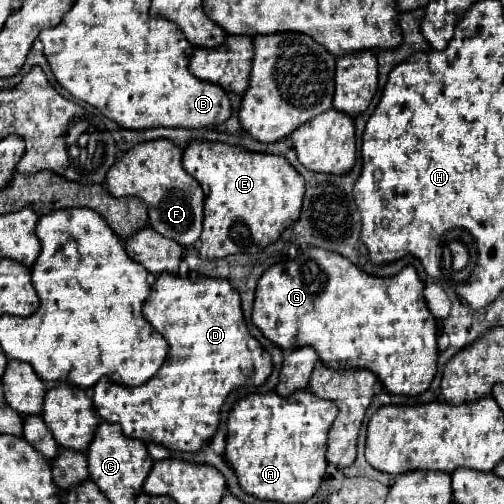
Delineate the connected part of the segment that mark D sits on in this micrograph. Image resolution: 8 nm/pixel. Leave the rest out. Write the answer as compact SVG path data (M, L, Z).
M164 272L156 278L142 312L150 326L170 342L170 350L160 368L160 376L156 374L146 384L136 388L118 386L110 380L100 380L92 388L94 408L102 420L120 424L122 432L128 438L142 440L146 444L154 442L168 450L198 452L214 438L220 424L220 412L228 394L242 386L262 386L272 372L272 358L248 332L238 292L226 280L206 276L202 280L190 280Z

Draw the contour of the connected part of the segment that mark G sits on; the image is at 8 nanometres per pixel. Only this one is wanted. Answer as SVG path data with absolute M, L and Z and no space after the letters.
M304 248L296 260L274 264L264 272L256 288L252 320L258 330L282 350L310 346L328 368L366 368L380 378L390 394L418 396L430 388L438 362L438 326L424 302L422 292L424 284L412 266L406 266L394 278L374 278L356 268L344 256L322 248Z

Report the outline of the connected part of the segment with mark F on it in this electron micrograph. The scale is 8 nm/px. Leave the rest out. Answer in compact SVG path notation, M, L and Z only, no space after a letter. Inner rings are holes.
M170 140L144 142L128 150L106 176L108 192L116 198L136 196L150 208L150 226L176 240L184 248L192 248L202 232L204 192L200 184L182 168L182 150Z

